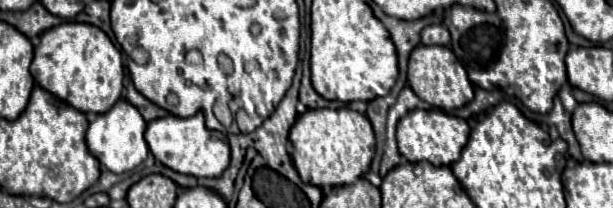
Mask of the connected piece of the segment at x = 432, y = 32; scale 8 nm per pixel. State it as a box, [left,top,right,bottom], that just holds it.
[420,24,450,46]

